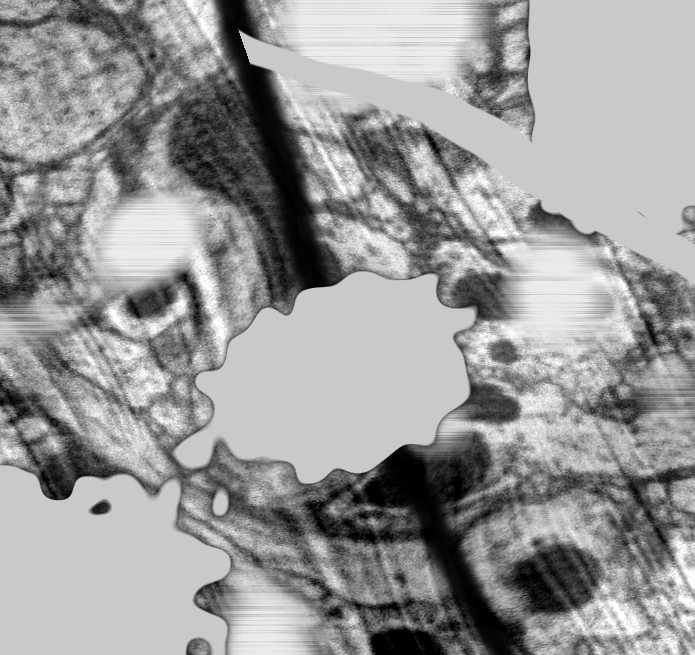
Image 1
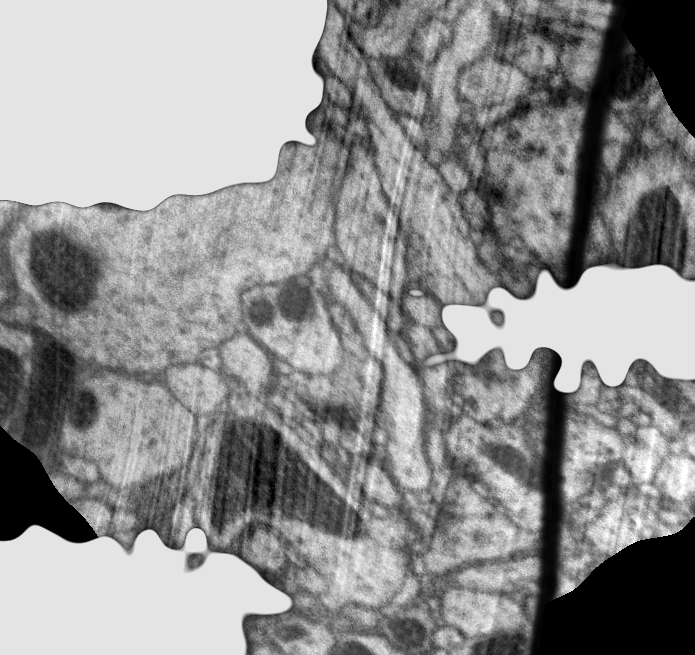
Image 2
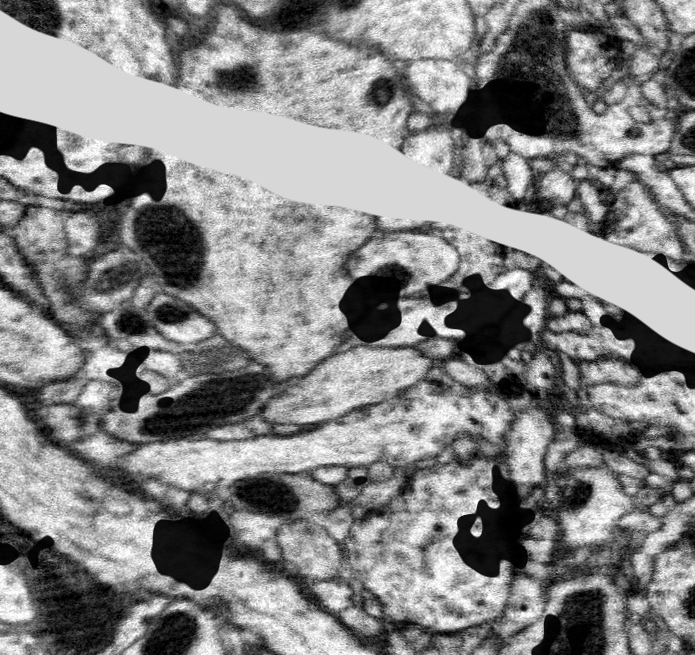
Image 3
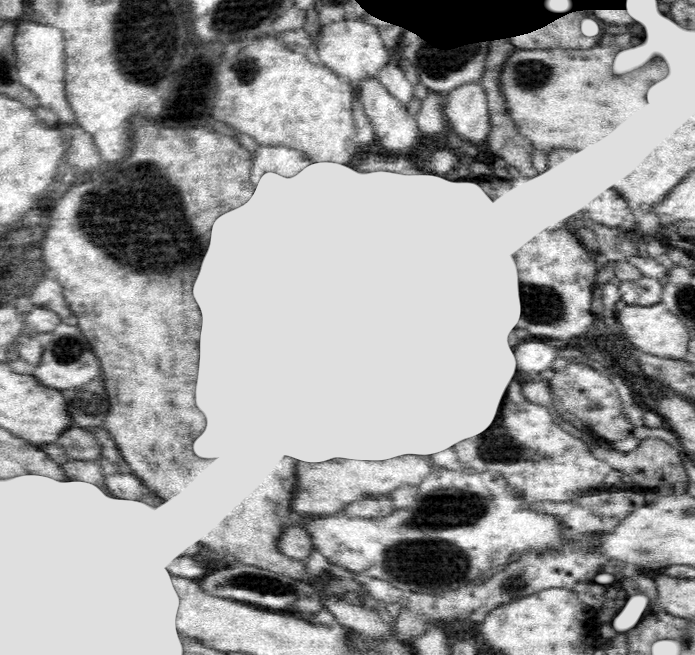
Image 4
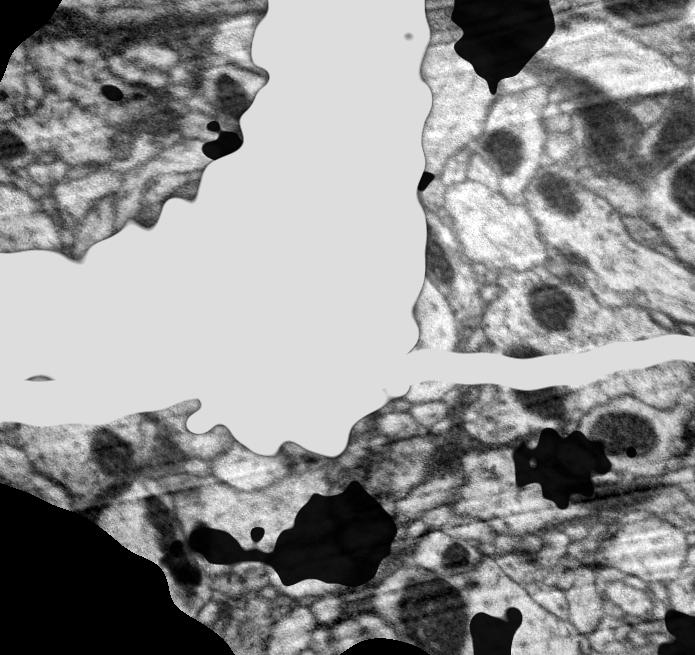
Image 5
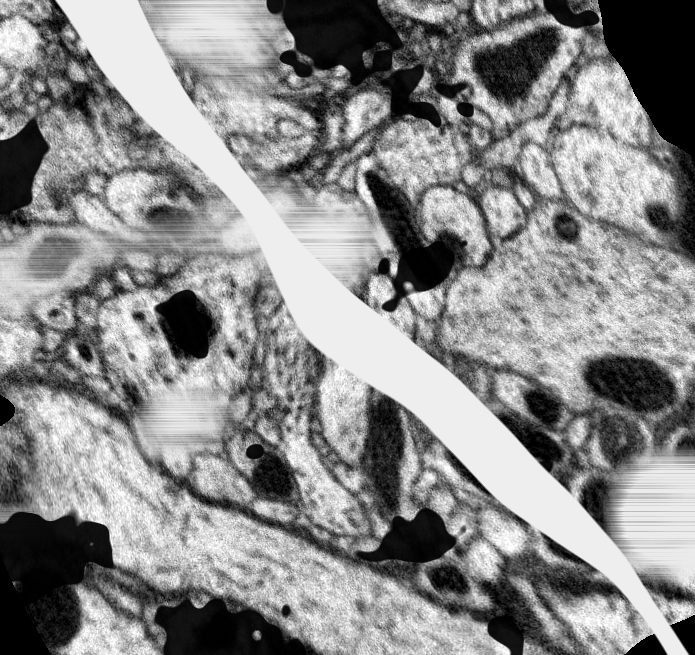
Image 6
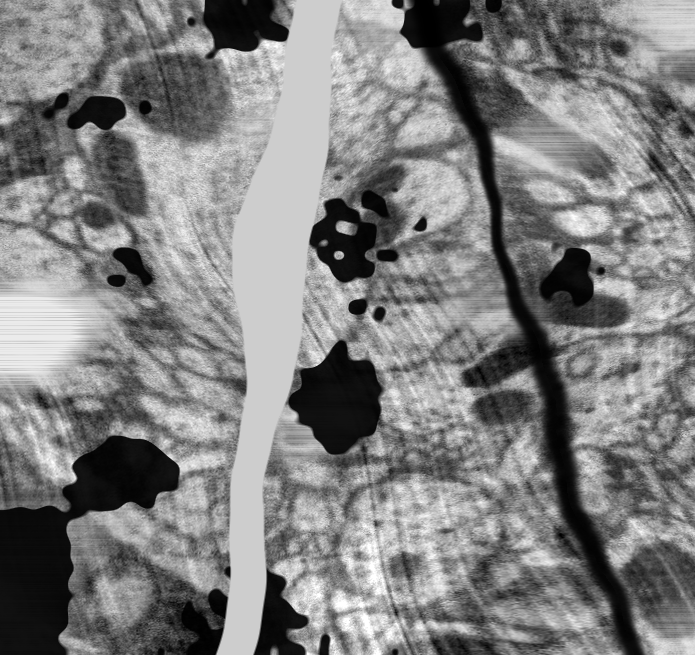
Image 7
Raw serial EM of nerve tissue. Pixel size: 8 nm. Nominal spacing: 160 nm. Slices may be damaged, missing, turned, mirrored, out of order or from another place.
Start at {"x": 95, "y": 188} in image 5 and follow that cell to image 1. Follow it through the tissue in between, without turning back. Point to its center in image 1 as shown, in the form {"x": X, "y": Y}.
{"x": 60, "y": 186}

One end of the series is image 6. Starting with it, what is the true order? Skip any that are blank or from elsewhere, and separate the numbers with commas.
6, 3, 2, 7, 4, 1, 5

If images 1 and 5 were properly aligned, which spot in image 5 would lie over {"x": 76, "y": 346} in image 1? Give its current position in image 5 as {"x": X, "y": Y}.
{"x": 201, "y": 47}

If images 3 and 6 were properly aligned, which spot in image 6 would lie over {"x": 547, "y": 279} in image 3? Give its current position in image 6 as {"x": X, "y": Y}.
{"x": 352, "y": 112}

